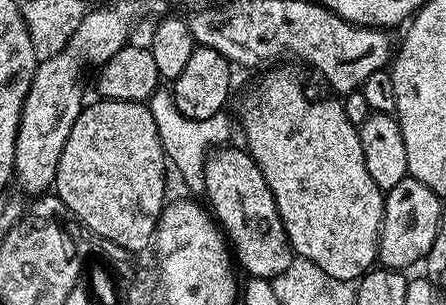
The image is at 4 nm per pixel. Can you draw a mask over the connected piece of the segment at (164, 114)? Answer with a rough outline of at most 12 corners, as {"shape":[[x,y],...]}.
{"shape":[[170,90],[151,94],[168,164],[202,192],[205,161],[226,144],[226,110],[197,121]]}

